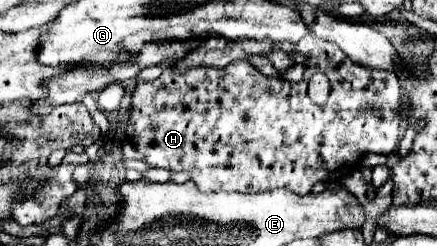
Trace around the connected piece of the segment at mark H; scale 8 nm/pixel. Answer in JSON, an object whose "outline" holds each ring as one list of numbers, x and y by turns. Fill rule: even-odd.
{"outline":[[306,35,296,49,308,57,304,67,310,75,322,71,330,79,332,91,326,105,316,105,308,99,306,79,294,83,280,77,266,77,248,61,234,61,222,69,200,67,188,73,166,69,152,81,152,121,128,121,128,141,144,155,150,167,186,173,202,193,288,189,296,195,306,195,316,183,340,181,350,175,368,153,390,155,400,141,400,113,406,103,398,77,386,71,364,69,350,59,336,63,326,51,312,49,310,39,312,37]]}

